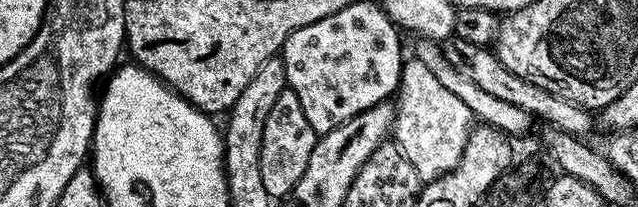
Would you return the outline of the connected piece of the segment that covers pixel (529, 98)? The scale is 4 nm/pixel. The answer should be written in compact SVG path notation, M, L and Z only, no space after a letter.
M449 39L443 42L442 52L453 69L458 69L461 73L470 75L471 81L478 87L482 87L482 91L486 91L486 95L494 95L494 99L514 103L516 107L522 107L524 111L532 114L535 118L540 119L542 117L551 128L561 129L578 138L588 135L584 133L590 132L592 125L594 129L593 114L583 105L578 105L575 101L562 99L558 95L554 95L518 75L514 75L514 71L506 68L491 48Z

